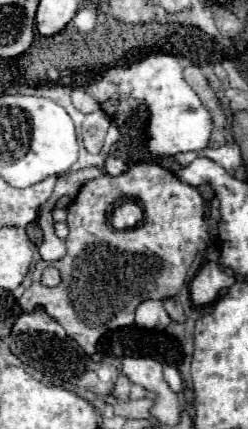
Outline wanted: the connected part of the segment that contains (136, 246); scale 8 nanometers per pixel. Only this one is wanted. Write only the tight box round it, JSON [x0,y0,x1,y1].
[19,162,209,356]

